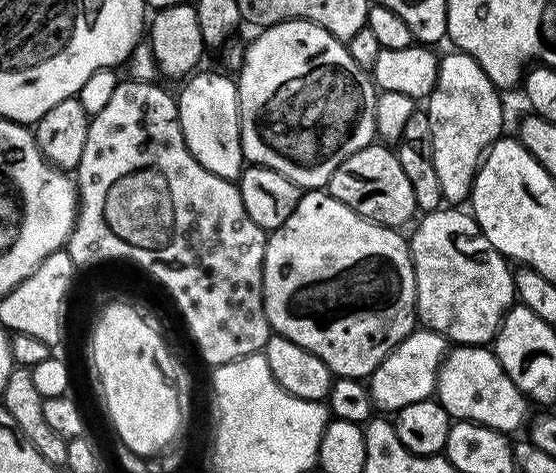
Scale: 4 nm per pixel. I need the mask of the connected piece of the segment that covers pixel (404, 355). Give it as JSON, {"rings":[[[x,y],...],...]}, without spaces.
{"rings":[[[427,329],[413,330],[399,345],[386,356],[374,369],[366,386],[372,395],[373,404],[389,413],[402,410],[406,405],[414,405],[414,401],[433,398],[436,389],[436,378],[440,372],[440,362],[449,350],[449,340],[436,331]]]}

